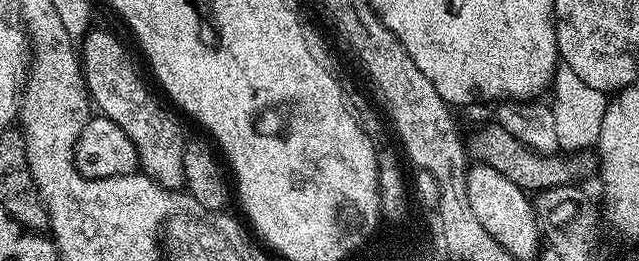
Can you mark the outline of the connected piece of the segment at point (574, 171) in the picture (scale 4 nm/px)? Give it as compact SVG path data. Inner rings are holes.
M496 124L485 126L473 134L473 139L468 139L467 150L473 154L478 163L487 168L495 168L502 176L507 176L511 184L526 192L540 192L547 188L560 186L576 186L585 184L589 177L596 175L599 170L599 158L592 149L574 150L572 152L558 152L556 154L540 154L527 148L507 128Z

